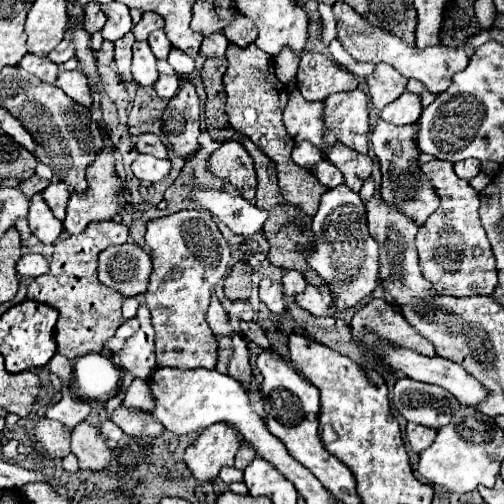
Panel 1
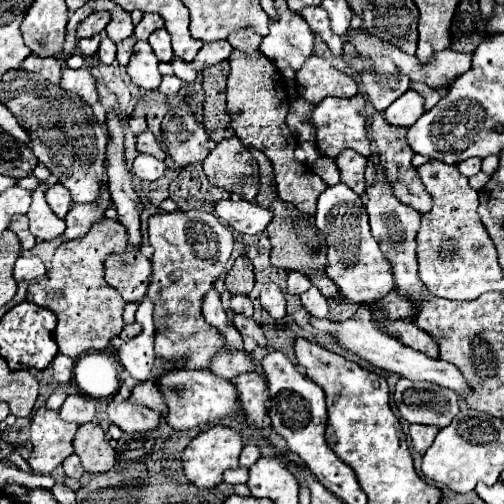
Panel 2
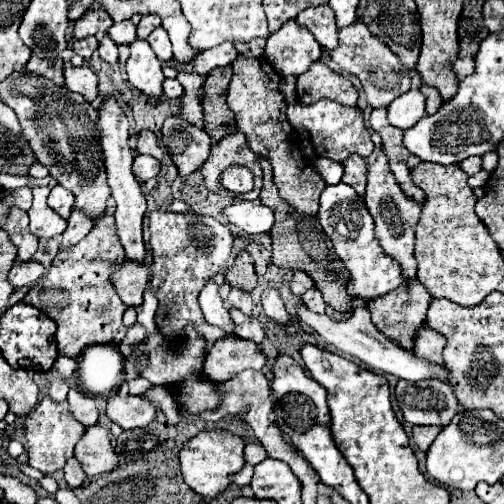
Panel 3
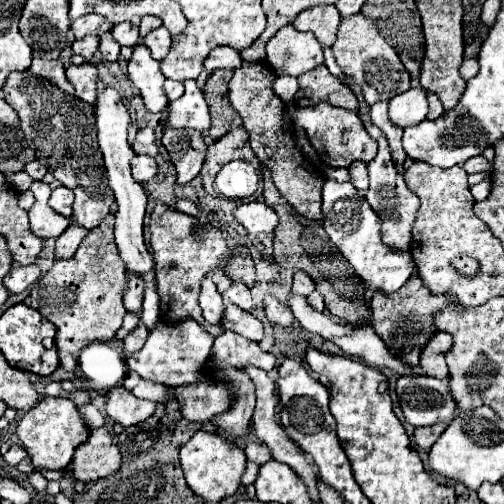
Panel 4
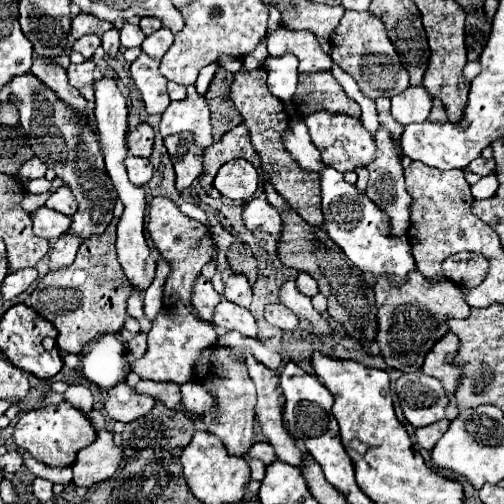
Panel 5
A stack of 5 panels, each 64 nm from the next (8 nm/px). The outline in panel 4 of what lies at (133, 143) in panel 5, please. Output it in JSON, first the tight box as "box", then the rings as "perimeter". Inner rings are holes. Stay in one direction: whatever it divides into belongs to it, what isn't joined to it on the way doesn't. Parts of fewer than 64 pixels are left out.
{"box":[132,128,158,156],"perimeter":[[[140,128],[134,142],[132,142],[134,154],[146,154],[146,156],[158,156],[158,148],[154,142],[154,130],[152,128]]]}

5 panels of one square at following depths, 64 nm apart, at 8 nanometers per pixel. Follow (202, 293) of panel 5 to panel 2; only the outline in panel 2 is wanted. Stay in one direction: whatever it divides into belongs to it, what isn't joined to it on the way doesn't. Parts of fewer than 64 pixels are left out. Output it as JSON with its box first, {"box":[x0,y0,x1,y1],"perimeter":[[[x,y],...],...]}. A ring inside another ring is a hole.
{"box":[202,288,244,350],"perimeter":[[[210,288],[206,292],[204,300],[202,300],[202,314],[204,314],[204,318],[210,326],[214,326],[222,332],[228,348],[236,348],[236,350],[244,348],[242,346],[242,336],[240,336],[240,332],[236,332],[234,322],[232,322],[228,310],[222,306],[220,294],[214,288]]]}

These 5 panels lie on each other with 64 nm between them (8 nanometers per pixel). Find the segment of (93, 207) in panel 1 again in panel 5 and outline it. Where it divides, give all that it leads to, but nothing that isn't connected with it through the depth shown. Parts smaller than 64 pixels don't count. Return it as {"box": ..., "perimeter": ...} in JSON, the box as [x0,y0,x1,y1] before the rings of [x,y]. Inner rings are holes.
{"box":[48,234,80,270],"perimeter":[[[68,234],[60,236],[50,252],[50,264],[48,264],[50,270],[60,270],[60,268],[70,266],[74,262],[78,246],[80,246],[80,240],[72,240],[72,236]]]}

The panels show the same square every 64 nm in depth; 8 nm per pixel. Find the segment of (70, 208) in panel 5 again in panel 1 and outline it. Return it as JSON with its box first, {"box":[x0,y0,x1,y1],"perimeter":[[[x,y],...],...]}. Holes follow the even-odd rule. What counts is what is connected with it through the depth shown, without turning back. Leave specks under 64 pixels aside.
{"box":[42,182,70,220],"perimeter":[[[52,182],[44,192],[42,192],[44,200],[48,202],[50,210],[54,212],[54,216],[58,220],[64,220],[64,214],[66,214],[66,202],[70,198],[70,192],[68,192],[68,186],[64,182]]]}

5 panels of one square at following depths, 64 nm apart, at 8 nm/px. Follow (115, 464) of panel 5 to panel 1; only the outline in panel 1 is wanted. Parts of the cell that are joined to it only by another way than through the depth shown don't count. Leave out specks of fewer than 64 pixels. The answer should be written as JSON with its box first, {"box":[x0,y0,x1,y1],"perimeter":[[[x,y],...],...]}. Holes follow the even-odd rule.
{"box":[72,422,110,470],"perimeter":[[[80,422],[72,432],[72,454],[78,456],[82,470],[104,470],[110,464],[110,448],[96,426]]]}

